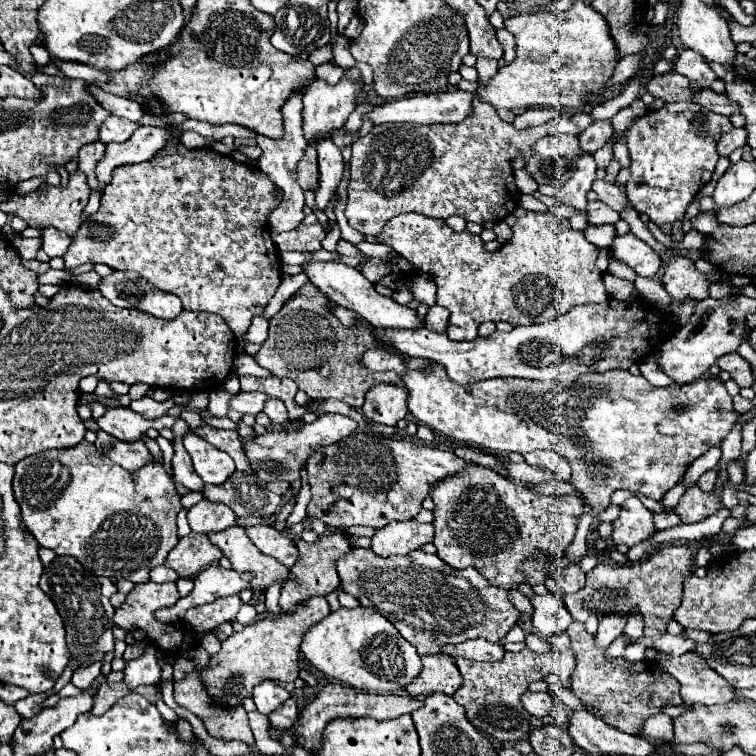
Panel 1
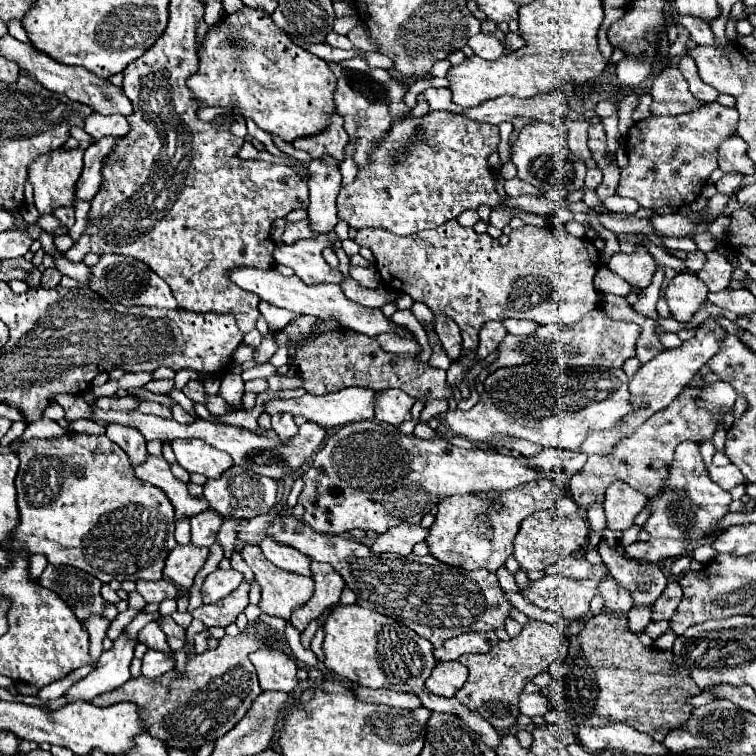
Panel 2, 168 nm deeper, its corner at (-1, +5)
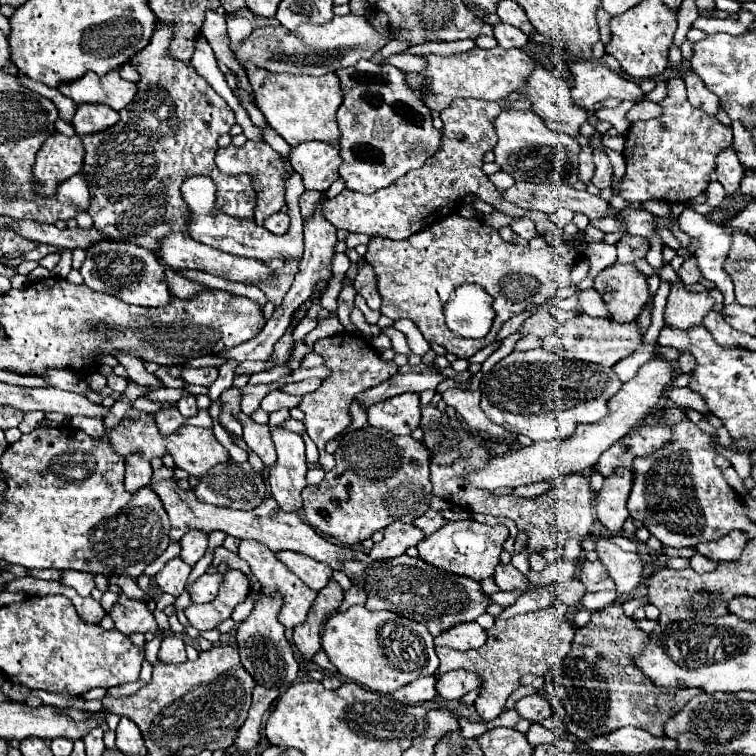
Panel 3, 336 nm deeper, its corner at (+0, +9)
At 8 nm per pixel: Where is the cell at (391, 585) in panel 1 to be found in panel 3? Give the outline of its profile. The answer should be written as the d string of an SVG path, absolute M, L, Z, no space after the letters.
M174 478L168 480L154 480L150 482L150 488L160 496L164 510L170 516L170 540L180 540L188 530L204 530L214 532L222 530L228 536L240 538L240 540L256 540L270 550L294 550L300 554L306 554L318 562L328 564L332 570L342 570L352 580L354 586L364 590L368 594L366 608L368 610L390 610L394 614L406 616L414 622L424 624L432 636L440 636L448 628L462 624L462 622L474 622L480 614L486 612L486 606L492 604L492 600L482 590L480 582L452 574L446 570L440 570L422 558L410 558L408 554L390 558L390 560L372 560L366 552L356 548L342 548L328 540L324 540L320 534L308 526L298 512L284 512L274 498L268 498L264 504L260 504L256 510L242 512L222 506L212 506L206 502L200 502L194 494L194 490L182 490Z

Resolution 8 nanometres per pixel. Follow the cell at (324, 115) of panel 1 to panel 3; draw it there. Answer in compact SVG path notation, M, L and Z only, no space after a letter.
M300 142L298 146L292 146L290 162L292 162L294 170L302 174L304 186L308 190L326 192L332 186L332 182L338 178L338 168L342 166L340 146L338 144L334 146L334 144L328 144L328 142Z

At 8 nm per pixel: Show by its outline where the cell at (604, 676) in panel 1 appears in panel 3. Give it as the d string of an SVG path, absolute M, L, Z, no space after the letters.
M614 602L612 606L594 612L590 624L576 630L570 654L558 666L552 666L544 674L546 678L544 696L550 702L552 712L564 722L570 734L584 740L584 738L608 734L624 726L636 726L648 730L652 736L662 736L666 720L672 718L676 712L680 712L688 700L704 692L700 688L680 688L676 689L674 694L670 694L660 690L656 684L652 684L652 680L644 680L642 670L634 664L634 658L646 650L646 644L648 644L648 634L638 628L638 622L634 618L624 614L620 602Z

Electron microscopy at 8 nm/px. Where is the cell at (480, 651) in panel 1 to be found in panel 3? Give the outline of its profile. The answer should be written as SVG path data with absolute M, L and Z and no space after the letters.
M466 622L464 626L452 626L452 630L446 630L440 634L440 638L434 638L436 646L448 646L460 652L480 648L486 642L486 630L478 622Z

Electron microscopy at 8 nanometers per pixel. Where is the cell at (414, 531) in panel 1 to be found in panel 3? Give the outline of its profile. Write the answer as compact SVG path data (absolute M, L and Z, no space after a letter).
M396 522L384 528L384 540L376 542L370 550L370 556L376 560L386 560L404 554L410 546L416 546L424 538L424 532L414 524Z

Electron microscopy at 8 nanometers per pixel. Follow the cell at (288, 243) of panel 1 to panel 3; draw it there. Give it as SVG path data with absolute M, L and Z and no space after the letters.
M282 212L272 214L272 216L264 222L264 228L268 228L268 230L274 232L274 234L284 234L284 232L288 230L288 226L290 226L290 216L288 216L288 214L282 214Z

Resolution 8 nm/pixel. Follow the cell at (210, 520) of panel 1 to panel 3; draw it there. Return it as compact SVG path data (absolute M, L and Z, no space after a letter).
M190 530L188 534L184 534L180 544L182 544L180 558L184 558L184 562L194 566L208 548L208 534L202 530Z

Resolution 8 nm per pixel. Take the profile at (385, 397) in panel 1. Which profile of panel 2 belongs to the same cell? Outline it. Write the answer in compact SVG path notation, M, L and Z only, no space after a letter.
M383 390L381 394L377 394L375 418L391 426L399 426L405 420L411 420L413 404L415 404L415 398L411 398L403 390Z

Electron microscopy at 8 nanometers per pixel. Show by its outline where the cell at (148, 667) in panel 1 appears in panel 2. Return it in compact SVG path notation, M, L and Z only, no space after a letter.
M147 650L143 656L143 676L157 678L175 668L175 656L167 656L157 650Z

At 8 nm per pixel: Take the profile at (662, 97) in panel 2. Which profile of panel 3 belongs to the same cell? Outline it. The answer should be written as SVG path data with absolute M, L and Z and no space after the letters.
M640 100L632 106L632 110L626 114L626 118L630 122L636 122L636 120L650 120L650 118L658 118L662 114L662 106L656 104L656 102L650 102L650 100Z

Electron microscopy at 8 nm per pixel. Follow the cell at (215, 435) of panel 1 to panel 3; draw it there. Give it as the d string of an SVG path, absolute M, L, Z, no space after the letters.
M124 354L124 356L116 356L116 360L126 368L128 378L130 378L134 384L144 386L144 388L150 388L150 390L160 390L160 388L164 388L164 384L162 384L160 378L156 378L156 376L150 374L150 372L146 372L144 362L140 362L140 358L136 360L134 356Z

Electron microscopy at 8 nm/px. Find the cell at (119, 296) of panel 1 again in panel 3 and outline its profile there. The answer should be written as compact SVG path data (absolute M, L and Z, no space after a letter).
M100 242L86 250L86 260L80 268L84 284L94 292L104 292L120 298L126 304L136 306L168 306L170 292L164 282L164 268L156 256L146 250L132 246L130 242Z

